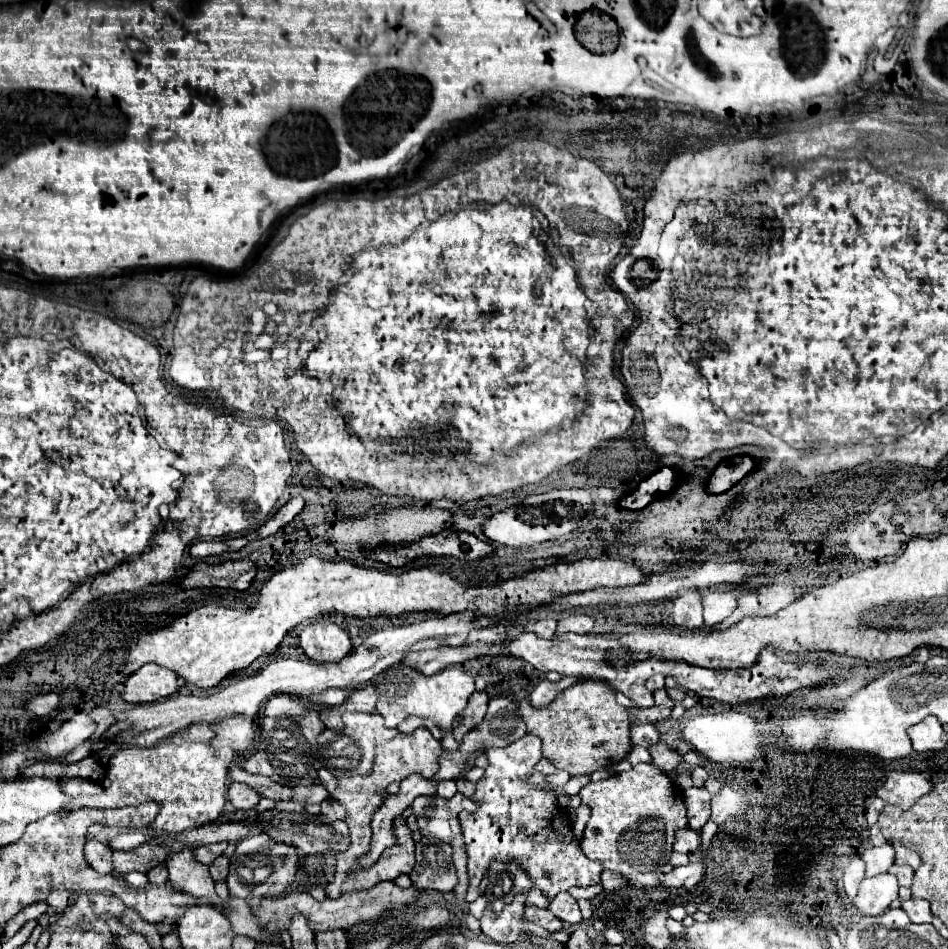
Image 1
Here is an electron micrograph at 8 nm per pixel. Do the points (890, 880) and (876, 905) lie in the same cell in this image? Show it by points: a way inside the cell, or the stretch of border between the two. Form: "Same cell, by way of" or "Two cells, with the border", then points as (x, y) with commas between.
Same cell, by way of (886, 893)

